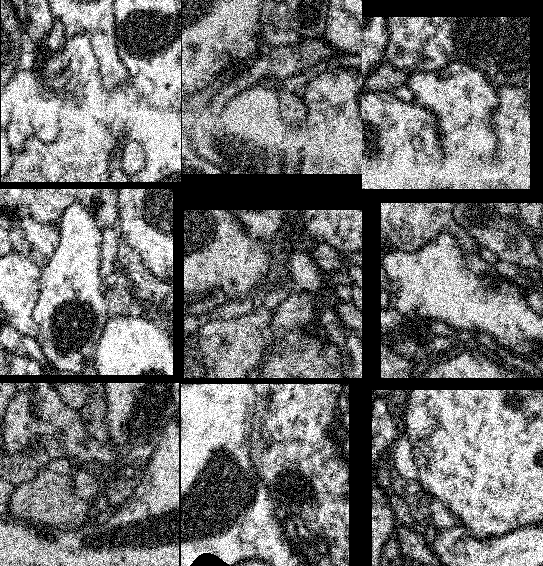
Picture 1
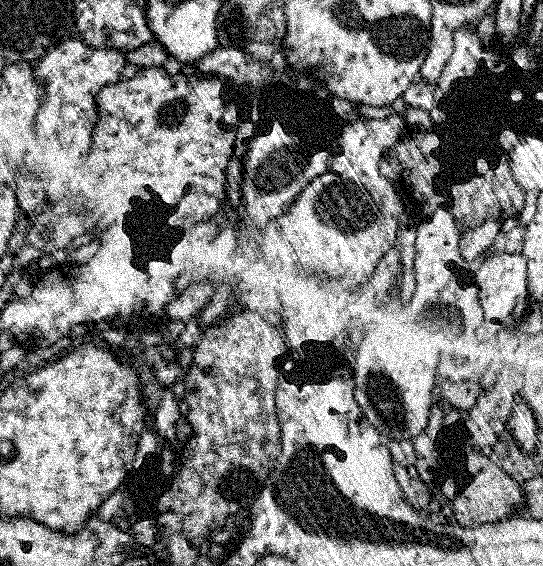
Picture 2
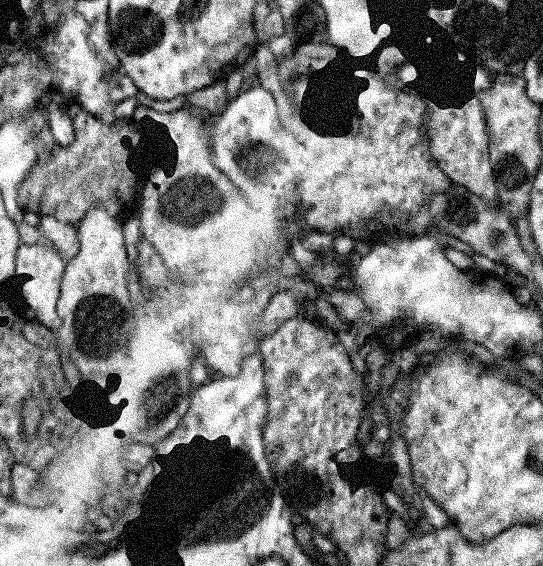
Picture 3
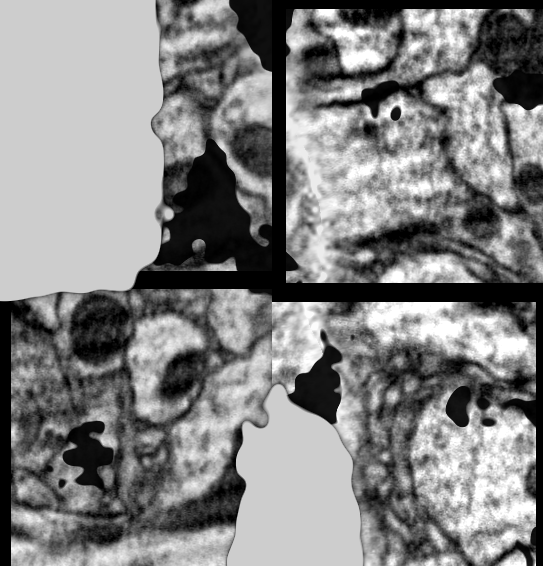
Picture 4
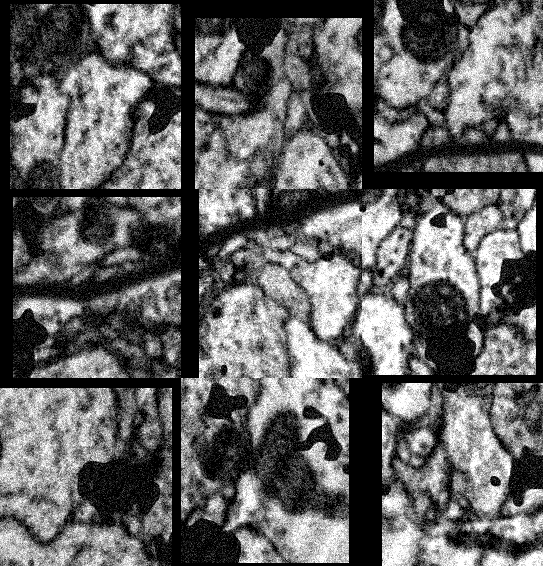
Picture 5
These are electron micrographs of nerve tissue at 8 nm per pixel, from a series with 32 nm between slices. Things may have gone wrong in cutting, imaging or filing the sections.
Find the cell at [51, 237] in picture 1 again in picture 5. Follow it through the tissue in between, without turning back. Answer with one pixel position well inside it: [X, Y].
[478, 226]

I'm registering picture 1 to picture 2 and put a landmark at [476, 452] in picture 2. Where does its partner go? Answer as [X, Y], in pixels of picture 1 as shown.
[63, 453]

